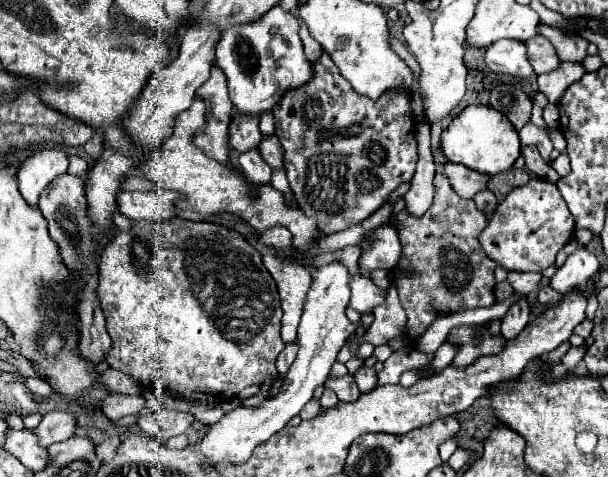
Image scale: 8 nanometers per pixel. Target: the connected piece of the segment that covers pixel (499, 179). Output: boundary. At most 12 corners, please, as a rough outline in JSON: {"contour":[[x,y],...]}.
{"contour":[[523,169],[493,175],[487,189],[503,197],[507,189],[525,185],[531,175]]}

